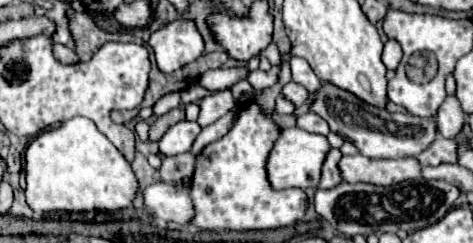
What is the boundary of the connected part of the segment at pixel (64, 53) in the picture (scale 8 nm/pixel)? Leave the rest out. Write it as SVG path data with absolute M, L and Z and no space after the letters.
M54 44L54 56L56 56L62 64L74 64L74 62L78 62L76 52L70 50L70 48L66 48L66 46L62 46L62 44Z

